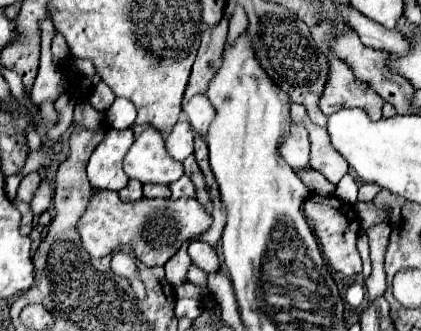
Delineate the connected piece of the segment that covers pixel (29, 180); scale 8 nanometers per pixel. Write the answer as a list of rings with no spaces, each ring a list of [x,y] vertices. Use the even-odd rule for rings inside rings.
[[[38,172],[24,176],[24,180],[18,186],[18,198],[24,200],[24,202],[30,202],[34,198],[34,192],[36,192],[38,186],[40,186],[40,174]]]

